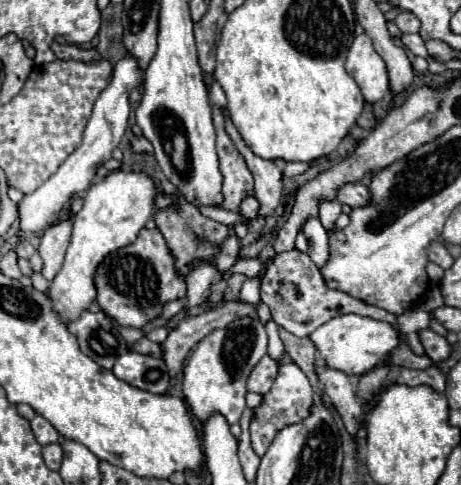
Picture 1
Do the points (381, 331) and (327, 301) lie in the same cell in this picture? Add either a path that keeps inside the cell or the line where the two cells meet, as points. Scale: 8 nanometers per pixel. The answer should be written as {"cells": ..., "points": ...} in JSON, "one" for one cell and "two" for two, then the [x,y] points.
{"cells":"two","points":[[310,337],[321,324],[325,324],[331,318],[350,313],[374,318],[375,320],[384,320],[398,327]]}

